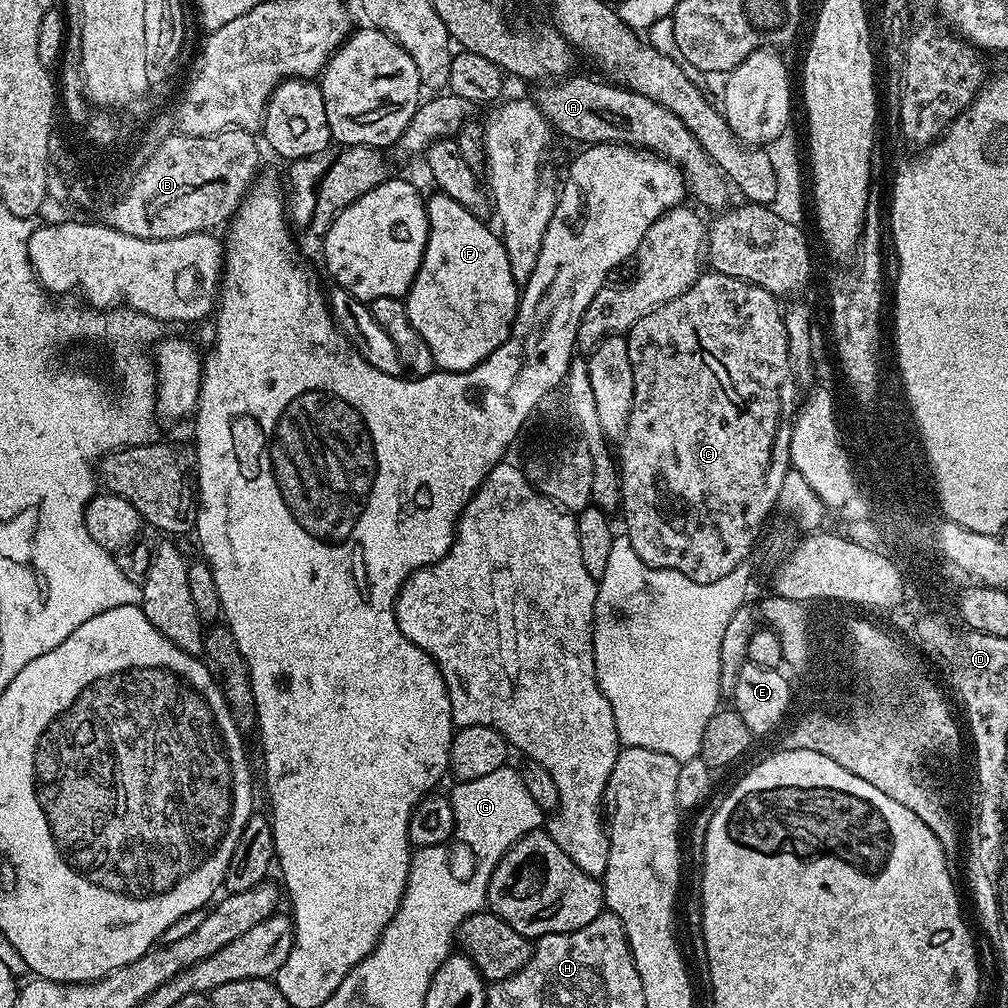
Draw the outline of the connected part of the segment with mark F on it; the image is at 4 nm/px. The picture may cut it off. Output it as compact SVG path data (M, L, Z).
M437 191L435 195L429 195L426 200L428 241L418 274L408 291L406 303L410 322L414 330L422 334L422 342L430 346L430 354L434 354L437 369L446 372L468 372L481 364L487 356L494 354L494 350L498 350L502 342L506 342L520 305L522 288L516 283L510 270L503 239L497 233L495 236L487 228L489 225L485 221L470 214L466 206L458 206L454 198L441 191Z

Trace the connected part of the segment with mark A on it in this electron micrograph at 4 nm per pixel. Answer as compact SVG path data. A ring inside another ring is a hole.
M569 75L555 82L545 83L534 95L538 110L557 133L577 140L580 146L594 144L628 144L668 160L684 175L684 183L690 196L704 208L724 210L729 207L730 181L702 150L702 146L686 130L682 118L678 118L666 106L654 102L628 88L619 87L603 79L591 80L588 76Z

